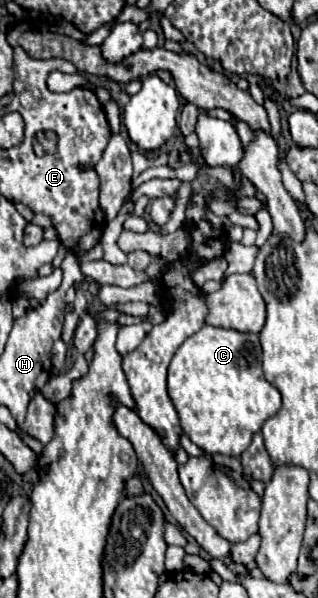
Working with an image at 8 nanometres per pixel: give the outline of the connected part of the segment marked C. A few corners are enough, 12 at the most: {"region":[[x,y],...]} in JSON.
{"region":[[210,324],[168,366],[206,454],[240,456],[282,406],[258,334]]}

